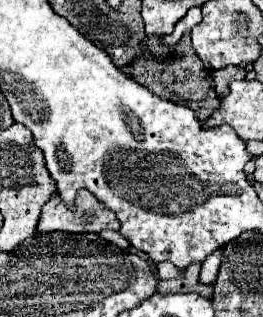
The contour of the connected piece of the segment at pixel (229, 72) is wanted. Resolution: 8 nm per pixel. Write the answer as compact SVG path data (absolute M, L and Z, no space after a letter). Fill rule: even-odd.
M223 68L223 70L213 70L211 78L215 82L215 92L219 98L229 94L229 84L233 80L243 80L245 78L245 68Z

